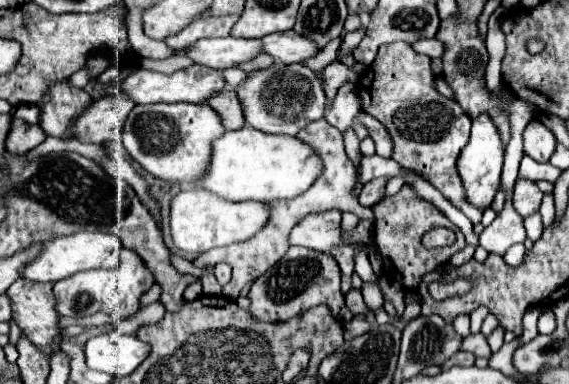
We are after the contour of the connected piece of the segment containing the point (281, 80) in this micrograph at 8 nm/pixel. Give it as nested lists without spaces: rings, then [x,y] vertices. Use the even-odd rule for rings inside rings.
[[[275,64],[265,70],[255,70],[247,78],[247,82],[237,86],[235,90],[243,104],[247,124],[267,134],[295,136],[309,122],[323,118],[325,110],[323,86],[317,80],[315,72],[301,64],[289,64],[289,66]]]

